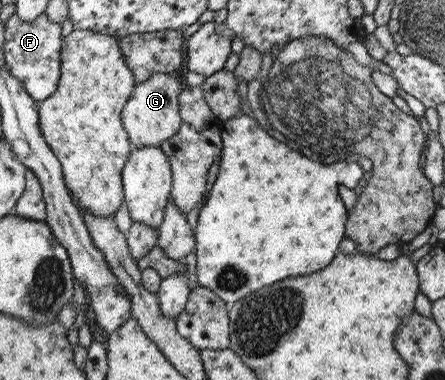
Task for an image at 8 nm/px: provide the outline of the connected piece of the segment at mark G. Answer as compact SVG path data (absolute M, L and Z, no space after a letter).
M172 71L172 75L154 73L133 87L120 113L122 127L133 148L159 147L160 143L170 139L171 135L178 131L180 125L178 92L183 89L183 84L180 72Z

